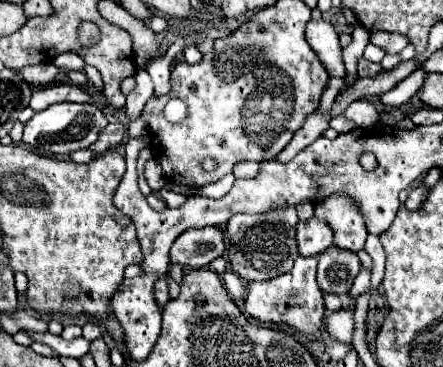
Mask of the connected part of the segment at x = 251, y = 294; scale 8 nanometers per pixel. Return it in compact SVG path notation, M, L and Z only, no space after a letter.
M299 256L295 260L295 266L289 274L277 276L273 280L265 282L249 282L247 298L245 298L245 314L259 320L259 322L285 322L301 332L305 332L309 338L319 336L323 330L325 320L325 306L323 306L323 294L317 284L317 262L319 256Z

